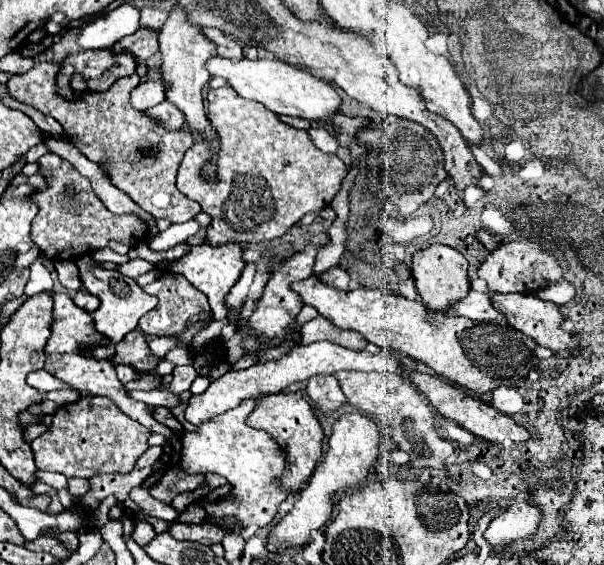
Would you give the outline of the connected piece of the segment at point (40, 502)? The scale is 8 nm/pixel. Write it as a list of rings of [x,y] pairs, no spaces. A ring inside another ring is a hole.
[[[40,494],[35,496],[35,498],[19,500],[19,503],[23,504],[23,506],[37,508],[39,510],[43,510],[43,512],[46,512],[48,510],[50,501],[51,499],[48,494]]]

